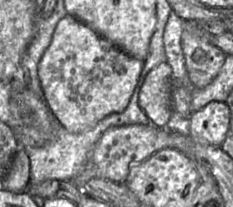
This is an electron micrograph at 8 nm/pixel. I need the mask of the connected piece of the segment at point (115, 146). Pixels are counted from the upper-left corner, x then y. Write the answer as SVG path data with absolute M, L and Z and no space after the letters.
M130 124L108 128L96 143L90 154L90 161L96 165L99 178L125 183L130 170L145 161L155 152L164 149L176 149L192 159L194 143L190 135L184 136L170 131L166 127L152 124Z

